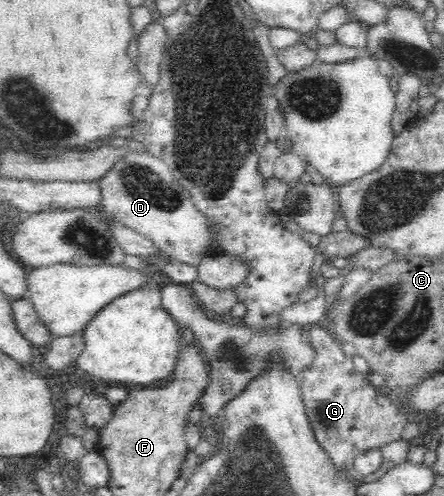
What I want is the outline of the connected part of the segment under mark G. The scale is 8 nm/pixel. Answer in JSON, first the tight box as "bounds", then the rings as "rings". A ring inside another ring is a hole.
{"bounds":[295,323,408,471],"rings":[[[324,323],[310,326],[306,337],[317,352],[314,362],[295,378],[306,415],[314,430],[313,435],[338,470],[352,471],[354,461],[363,451],[400,438],[408,423],[408,413],[400,401],[382,395],[367,381],[365,374],[355,370],[353,359],[346,357],[342,343],[332,337]]]}

